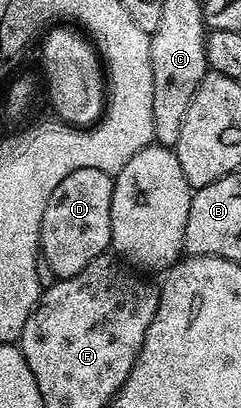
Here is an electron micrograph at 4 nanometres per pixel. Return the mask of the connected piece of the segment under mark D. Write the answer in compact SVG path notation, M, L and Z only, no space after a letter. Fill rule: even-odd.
M79 169L71 173L54 191L40 228L40 252L43 264L56 279L73 277L112 249L112 196L116 182L113 174L97 169Z

